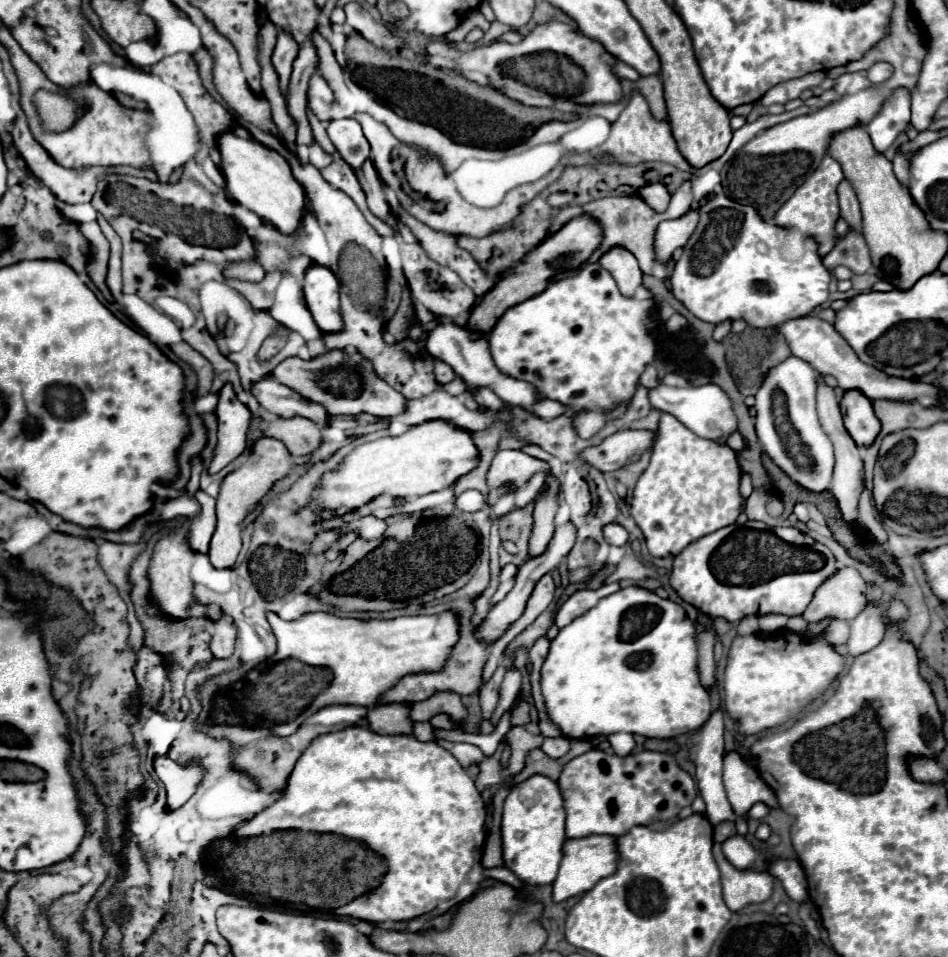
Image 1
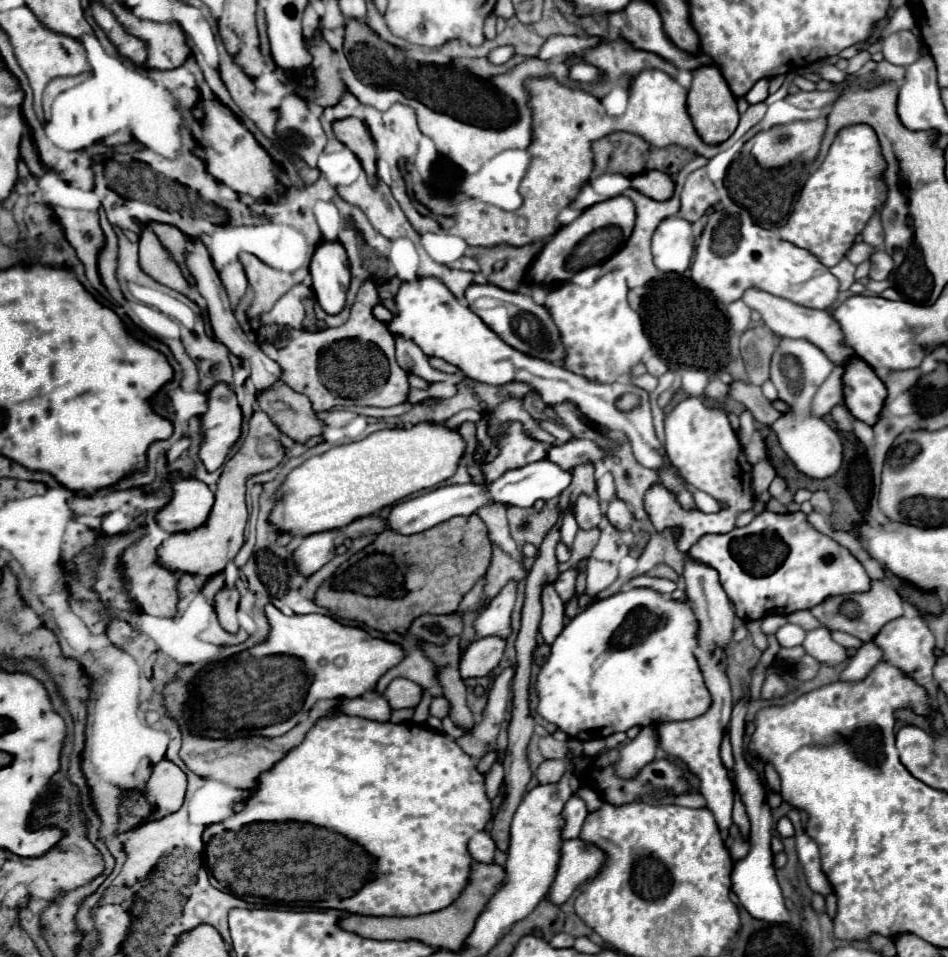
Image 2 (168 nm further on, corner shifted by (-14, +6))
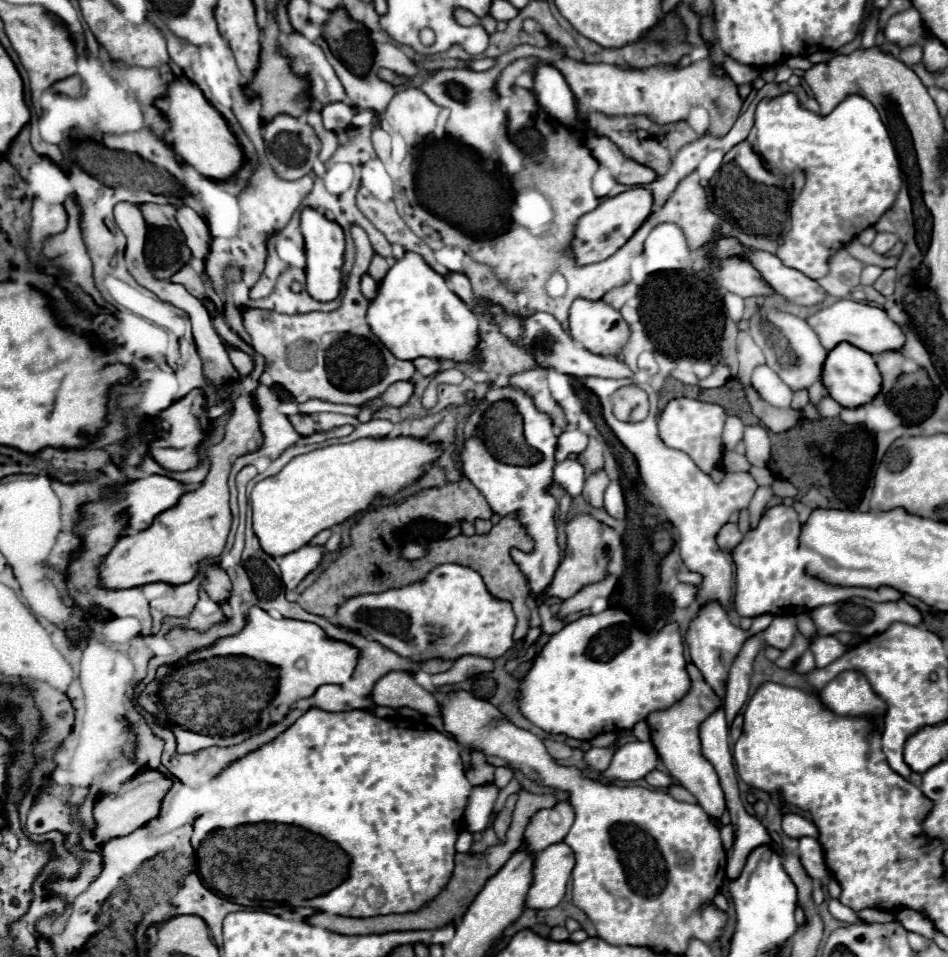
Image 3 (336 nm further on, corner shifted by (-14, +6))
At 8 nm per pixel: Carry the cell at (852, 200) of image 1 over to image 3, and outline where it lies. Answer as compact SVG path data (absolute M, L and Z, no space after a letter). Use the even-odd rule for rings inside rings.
M880 232L880 234L876 234L876 238L874 238L874 242L872 242L872 250L878 252L878 254L884 254L884 252L888 252L896 242L898 242L898 238L896 238L894 234Z

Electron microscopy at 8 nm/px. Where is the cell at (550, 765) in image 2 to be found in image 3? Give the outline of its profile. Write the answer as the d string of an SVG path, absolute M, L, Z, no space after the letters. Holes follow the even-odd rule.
M526 790L518 792L518 802L512 814L512 824L510 830L506 834L506 840L498 846L488 848L482 854L456 854L456 868L454 874L448 882L448 886L440 892L440 900L438 896L426 904L424 908L420 908L418 912L408 912L408 914L388 914L388 916L376 916L376 918L348 918L348 916L332 916L326 912L318 912L316 916L308 918L310 924L326 928L330 932L338 932L338 934L386 934L386 932L394 932L394 930L436 930L436 928L444 928L448 924L458 924L466 912L466 908L472 904L472 900L476 898L476 894L484 888L484 884L488 882L488 878L492 878L502 866L504 862L512 856L512 852L520 846L526 824L530 822L530 816L534 816L534 812L542 810L542 808L554 808L556 806L556 794L548 792L548 794L532 794Z

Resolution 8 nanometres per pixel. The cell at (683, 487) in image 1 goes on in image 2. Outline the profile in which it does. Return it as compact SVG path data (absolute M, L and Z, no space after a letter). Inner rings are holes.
M686 398L664 418L664 434L666 434L666 452L670 462L682 472L684 480L698 490L708 492L718 502L726 502L728 508L716 514L704 512L678 512L674 508L674 496L666 492L660 484L654 484L646 492L646 512L656 530L674 528L674 524L682 524L682 540L676 540L680 552L688 552L698 538L704 534L728 534L734 530L736 518L740 512L750 510L754 504L752 492L752 466L748 460L744 462L744 450L738 442L736 432L728 422L728 414L714 406L704 406L700 398Z

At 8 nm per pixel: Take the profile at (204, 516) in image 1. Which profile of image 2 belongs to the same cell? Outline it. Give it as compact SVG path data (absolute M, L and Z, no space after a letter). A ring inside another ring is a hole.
M176 478L170 480L172 498L156 512L156 524L164 532L178 532L178 528L198 528L206 522L210 514L210 504L214 504L214 494L210 488L196 478Z

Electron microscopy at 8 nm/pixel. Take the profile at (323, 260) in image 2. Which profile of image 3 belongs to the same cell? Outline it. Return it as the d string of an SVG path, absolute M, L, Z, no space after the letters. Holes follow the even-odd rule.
M312 208L302 210L302 234L306 244L306 276L308 276L308 294L318 302L330 302L334 300L342 290L342 264L344 264L344 232L336 222L330 222L324 214Z

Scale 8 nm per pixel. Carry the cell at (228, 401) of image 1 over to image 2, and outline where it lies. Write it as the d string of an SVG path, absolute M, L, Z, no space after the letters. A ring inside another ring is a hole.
M218 382L214 384L208 392L208 410L200 416L200 434L202 434L202 446L198 452L198 458L204 462L208 472L214 472L216 468L220 468L226 460L226 454L230 450L230 446L240 438L240 424L242 424L242 412L240 406L236 404L236 396L234 392Z

